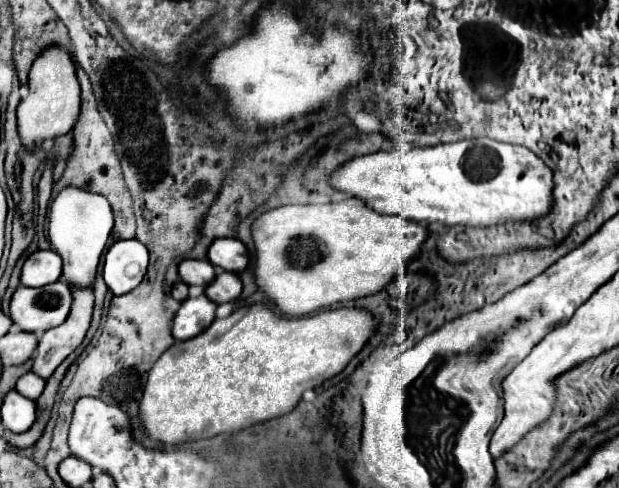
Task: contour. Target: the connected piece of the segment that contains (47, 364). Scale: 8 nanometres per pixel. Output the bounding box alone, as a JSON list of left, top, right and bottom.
[33,291,93,379]

